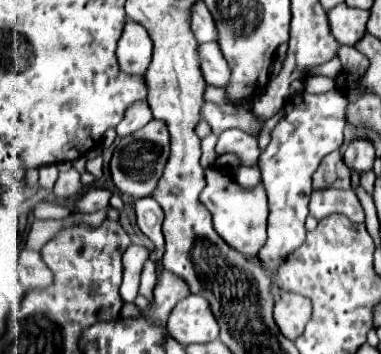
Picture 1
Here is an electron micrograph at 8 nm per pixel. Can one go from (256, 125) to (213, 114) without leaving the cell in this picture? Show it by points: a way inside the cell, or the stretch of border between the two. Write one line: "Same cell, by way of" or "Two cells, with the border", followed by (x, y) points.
Same cell, by way of (222, 124)

